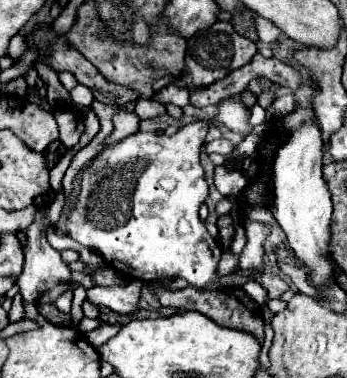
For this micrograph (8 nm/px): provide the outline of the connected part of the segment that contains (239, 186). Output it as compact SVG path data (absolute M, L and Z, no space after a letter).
M216 167L214 175L216 189L222 195L240 195L244 191L244 185L248 185L248 179L240 171L226 171L224 167Z

